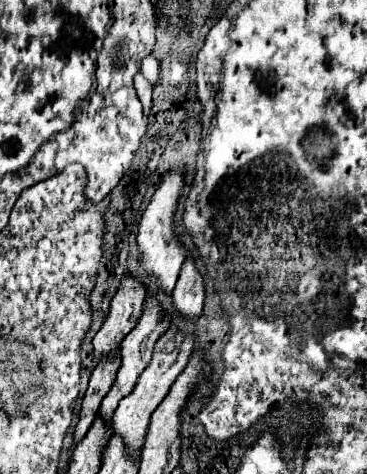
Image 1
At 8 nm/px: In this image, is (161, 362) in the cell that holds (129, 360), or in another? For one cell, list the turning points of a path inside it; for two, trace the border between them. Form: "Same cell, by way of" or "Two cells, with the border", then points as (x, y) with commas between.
Two cells, with the border (110, 425), (112, 415), (118, 408), (119, 402), (126, 395), (132, 393), (142, 371), (150, 364), (154, 351)

